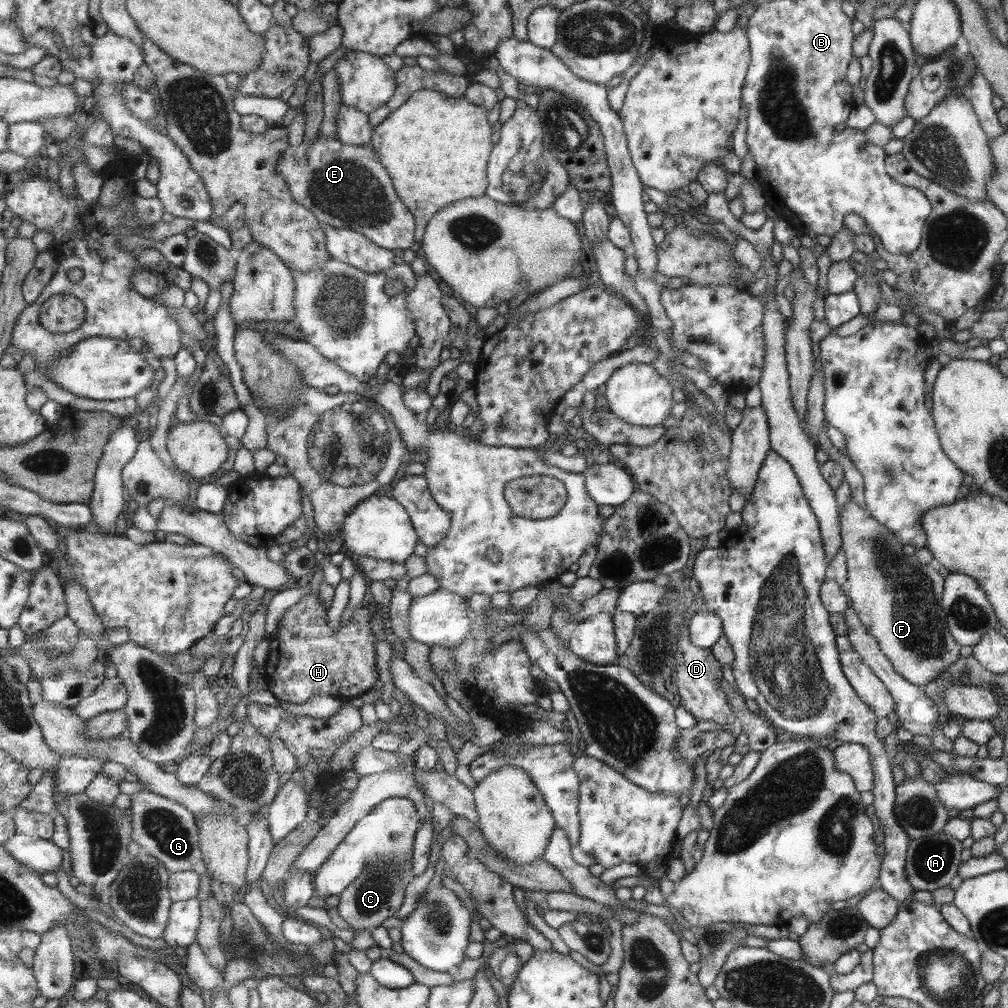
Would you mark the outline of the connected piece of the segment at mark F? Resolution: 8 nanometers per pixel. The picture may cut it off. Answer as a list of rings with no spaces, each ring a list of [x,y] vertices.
[[[851,498],[841,509],[838,509],[840,519],[841,547],[845,554],[847,565],[847,580],[844,592],[859,617],[859,622],[866,627],[867,633],[873,636],[879,650],[888,658],[894,671],[907,682],[920,688],[925,687],[931,680],[955,663],[959,656],[959,644],[949,636],[945,613],[939,610],[941,600],[941,584],[943,578],[931,570],[931,574],[923,572],[914,555],[899,554],[901,541],[880,522],[875,521],[866,512],[861,511]]]

